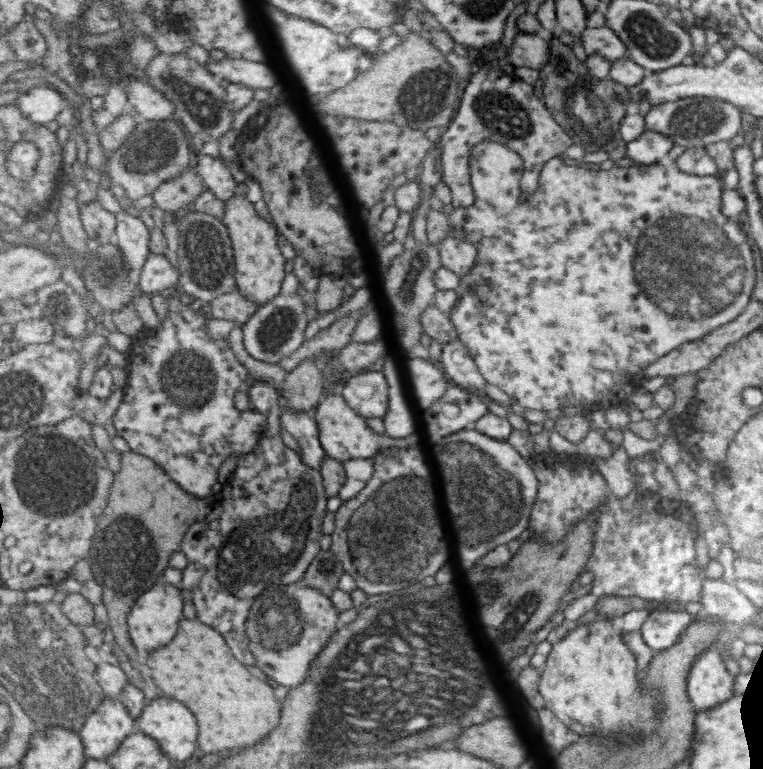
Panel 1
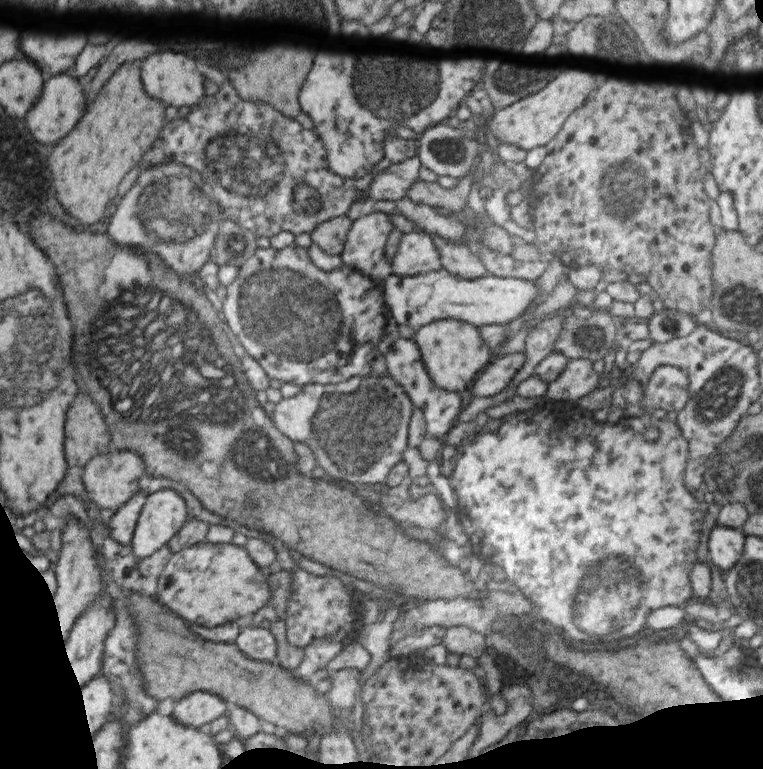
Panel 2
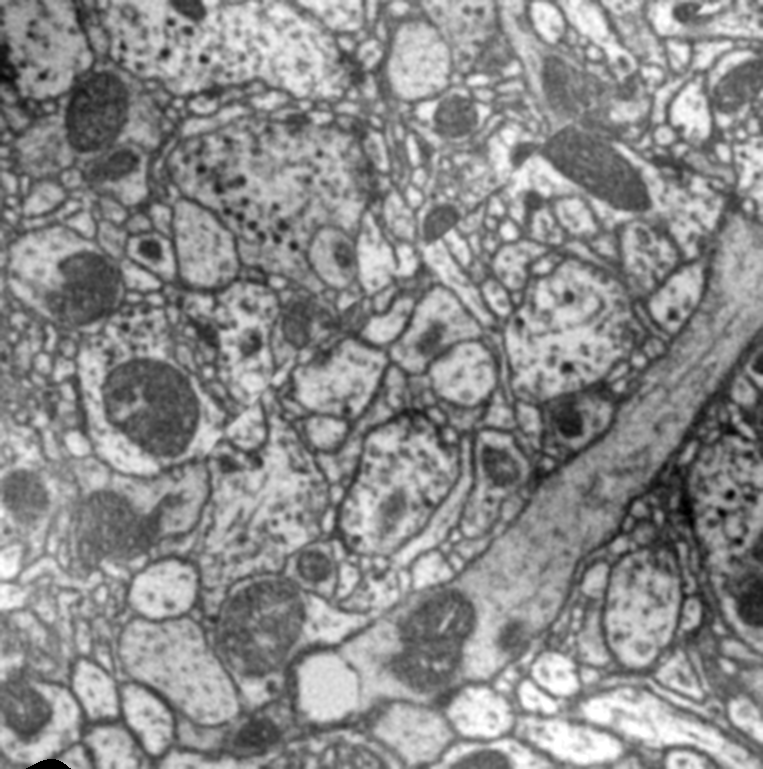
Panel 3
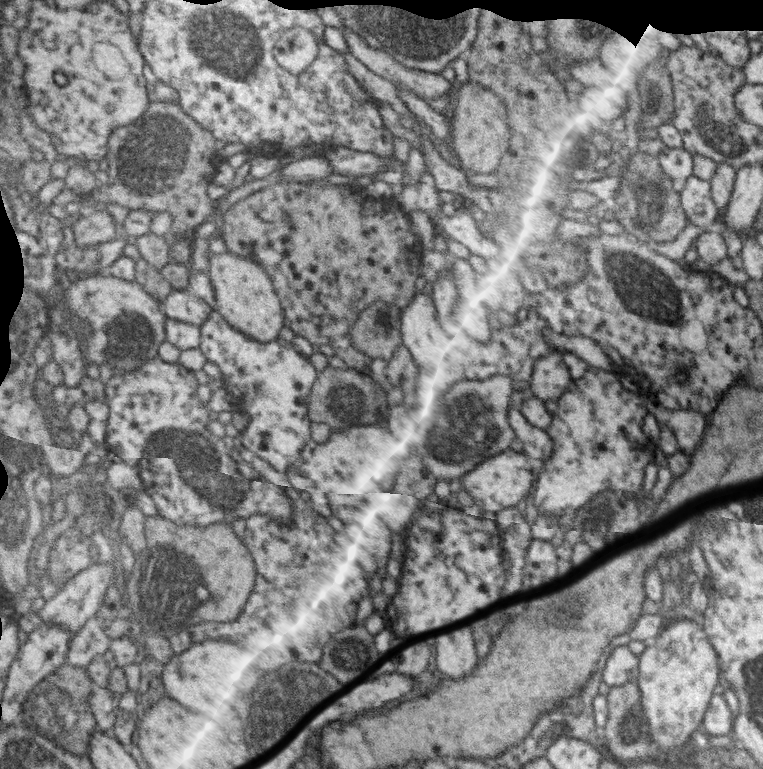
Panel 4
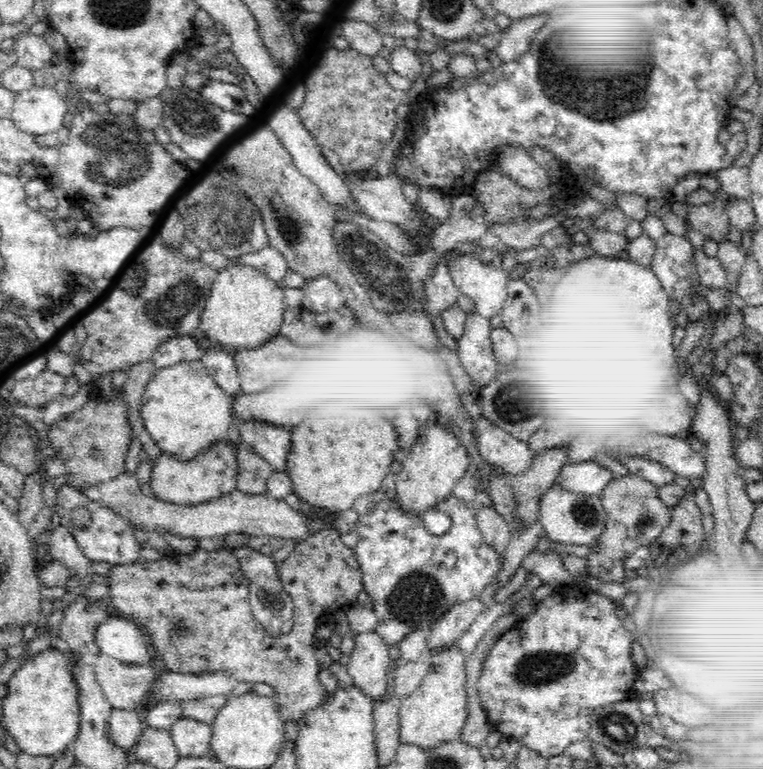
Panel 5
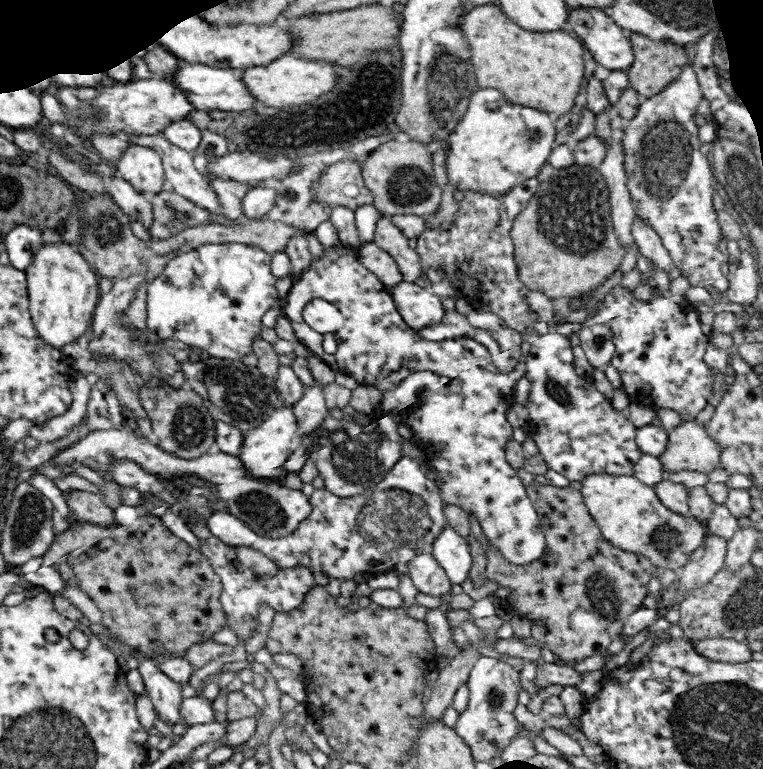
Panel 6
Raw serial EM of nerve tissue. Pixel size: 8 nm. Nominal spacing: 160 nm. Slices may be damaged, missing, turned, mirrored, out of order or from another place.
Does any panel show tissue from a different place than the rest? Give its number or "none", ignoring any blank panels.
5

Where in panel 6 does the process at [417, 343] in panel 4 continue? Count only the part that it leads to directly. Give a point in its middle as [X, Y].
[451, 552]

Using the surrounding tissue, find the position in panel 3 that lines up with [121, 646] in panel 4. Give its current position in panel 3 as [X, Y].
[67, 583]

